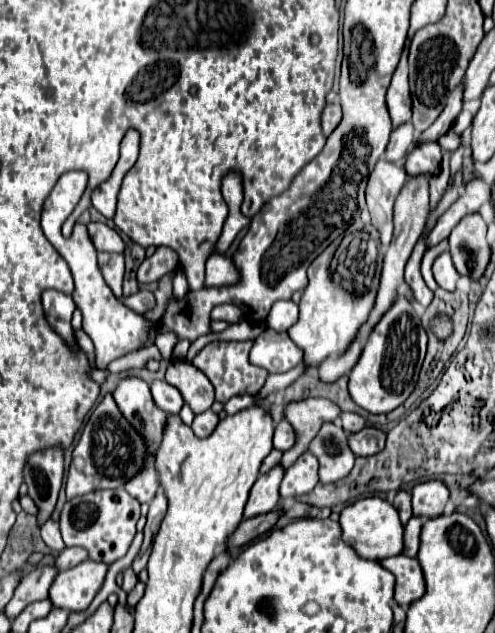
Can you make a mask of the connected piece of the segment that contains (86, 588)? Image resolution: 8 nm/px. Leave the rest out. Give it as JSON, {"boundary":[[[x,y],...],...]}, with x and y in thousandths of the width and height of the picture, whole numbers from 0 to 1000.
{"boundary":[[[174,885],[141,900],[117,904],[113,916],[101,926],[101,948],[113,961],[137,961],[170,967],[198,932],[210,923],[218,891]]]}

